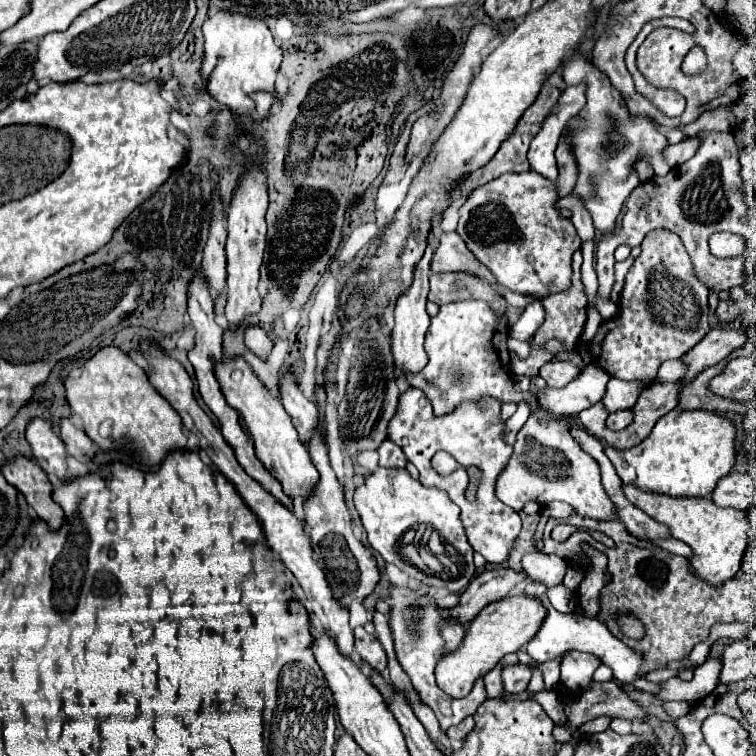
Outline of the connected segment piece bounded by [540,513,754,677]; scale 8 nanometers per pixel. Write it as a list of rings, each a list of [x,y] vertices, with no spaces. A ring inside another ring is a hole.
[[[572,513],[568,519],[548,519],[546,529],[544,529],[544,547],[542,547],[540,553],[558,555],[558,557],[562,557],[562,559],[566,559],[566,561],[570,561],[570,563],[576,563],[578,559],[590,561],[590,557],[588,557],[588,555],[584,553],[584,549],[582,549],[582,545],[588,543],[590,547],[598,549],[600,553],[604,553],[604,555],[608,557],[608,571],[612,573],[612,583],[600,591],[598,621],[602,621],[608,629],[614,629],[614,633],[620,633],[620,637],[622,637],[624,641],[632,641],[632,639],[624,637],[624,633],[622,633],[620,627],[616,625],[614,615],[616,615],[618,611],[632,613],[632,615],[636,615],[636,617],[646,625],[646,635],[644,635],[644,639],[642,639],[642,641],[632,641],[632,643],[630,643],[630,645],[634,647],[634,651],[636,651],[638,655],[642,655],[642,659],[644,659],[640,677],[644,675],[644,671],[662,669],[662,667],[666,667],[670,661],[684,659],[684,657],[692,651],[692,647],[694,647],[696,643],[708,639],[710,627],[712,627],[714,623],[742,621],[740,605],[736,605],[736,603],[742,601],[742,595],[734,595],[734,591],[742,591],[742,585],[754,585],[752,581],[746,581],[746,579],[730,579],[730,581],[726,581],[722,587],[710,587],[710,585],[706,585],[704,581],[700,581],[698,577],[692,575],[692,571],[688,569],[688,559],[686,559],[686,557],[672,555],[672,553],[668,553],[668,551],[664,551],[664,549],[658,549],[658,547],[632,545],[630,541],[636,541],[636,539],[626,531],[626,527],[622,525],[622,521],[618,521],[618,519],[596,521],[596,519],[590,519],[590,517],[582,517],[582,515],[578,515],[578,513]],[[560,523],[570,523],[570,525],[582,527],[584,531],[586,531],[586,529],[598,529],[598,531],[602,531],[604,535],[608,535],[608,537],[616,543],[616,547],[614,547],[614,549],[608,549],[608,547],[600,545],[598,541],[594,541],[592,537],[576,537],[576,535],[570,537],[568,541],[564,541],[564,543],[556,543],[556,541],[552,541],[550,531],[552,531],[552,527],[556,527],[556,525],[560,525]]]

